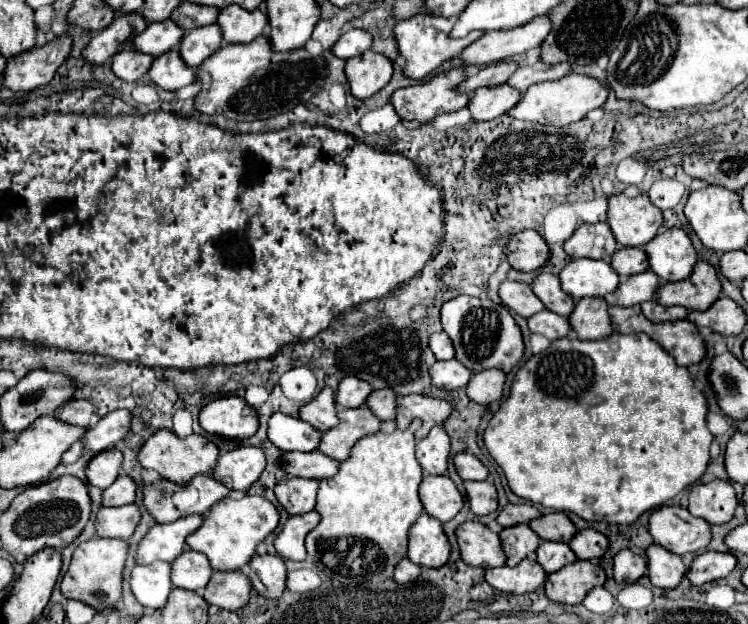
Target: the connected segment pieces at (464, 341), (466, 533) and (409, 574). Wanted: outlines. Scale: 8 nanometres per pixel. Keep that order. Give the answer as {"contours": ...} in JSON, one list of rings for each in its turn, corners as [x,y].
{"contours":[[[[458,296],[450,302],[444,302],[442,306],[442,328],[450,336],[456,360],[462,362],[470,372],[480,372],[488,368],[498,368],[504,372],[510,372],[514,364],[524,354],[524,342],[522,332],[514,318],[510,316],[508,308],[504,304],[496,304],[492,300],[480,300],[470,296]]],[[[476,520],[458,526],[456,540],[460,546],[460,556],[468,566],[496,568],[506,564],[498,534]]],[[[404,558],[400,564],[398,564],[398,568],[394,570],[394,580],[398,582],[398,584],[406,584],[406,582],[414,582],[418,576],[420,576],[420,566],[416,566],[414,562],[410,562],[408,558]]]]}

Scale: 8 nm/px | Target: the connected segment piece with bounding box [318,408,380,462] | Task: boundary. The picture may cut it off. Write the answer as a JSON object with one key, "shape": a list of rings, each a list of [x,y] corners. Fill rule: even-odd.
{"shape":[[[350,408],[338,412],[340,424],[322,434],[318,450],[338,462],[348,458],[356,440],[380,430],[380,420],[368,408]]]}

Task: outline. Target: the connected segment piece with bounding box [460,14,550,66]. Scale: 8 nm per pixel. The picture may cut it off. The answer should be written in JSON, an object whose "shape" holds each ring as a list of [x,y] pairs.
{"shape":[[[536,16],[528,24],[516,26],[514,30],[492,30],[486,32],[478,42],[470,44],[462,54],[462,62],[466,66],[470,64],[492,64],[506,60],[516,54],[524,54],[530,48],[536,48],[546,40],[550,34],[550,18]]]}

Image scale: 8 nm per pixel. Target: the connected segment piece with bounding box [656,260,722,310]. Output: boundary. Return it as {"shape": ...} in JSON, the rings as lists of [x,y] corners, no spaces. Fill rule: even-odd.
{"shape":[[[698,260],[692,274],[686,280],[662,284],[656,292],[656,300],[662,306],[670,302],[688,310],[706,310],[712,302],[718,300],[720,290],[722,288],[716,270],[708,262]]]}

